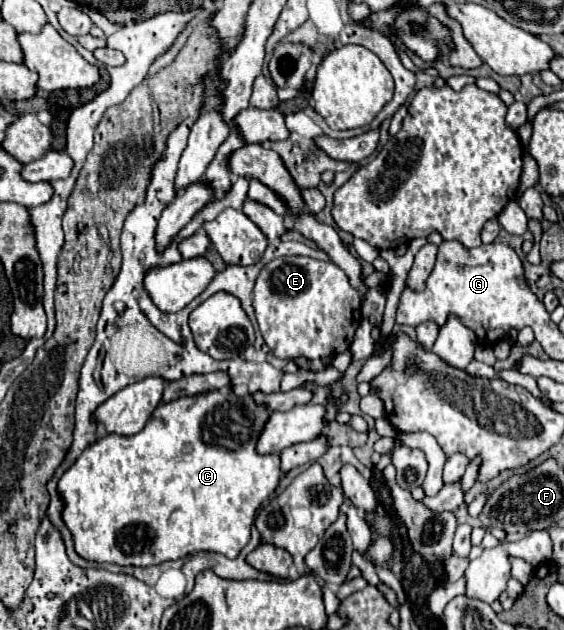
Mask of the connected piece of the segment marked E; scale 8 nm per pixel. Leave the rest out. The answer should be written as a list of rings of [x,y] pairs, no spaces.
[[[281,257],[271,261],[259,275],[253,289],[253,307],[259,331],[269,349],[279,359],[329,359],[351,347],[355,329],[361,323],[361,299],[349,285],[347,275],[333,261],[319,261],[311,257]]]

